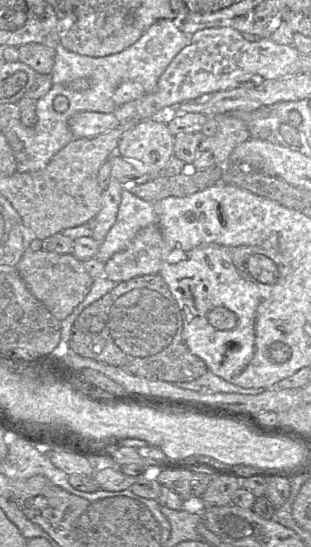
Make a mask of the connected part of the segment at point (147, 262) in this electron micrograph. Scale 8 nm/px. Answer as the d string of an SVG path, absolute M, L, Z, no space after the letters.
M157 222L141 229L128 246L104 264L103 277L116 284L158 274L162 264L162 233Z

